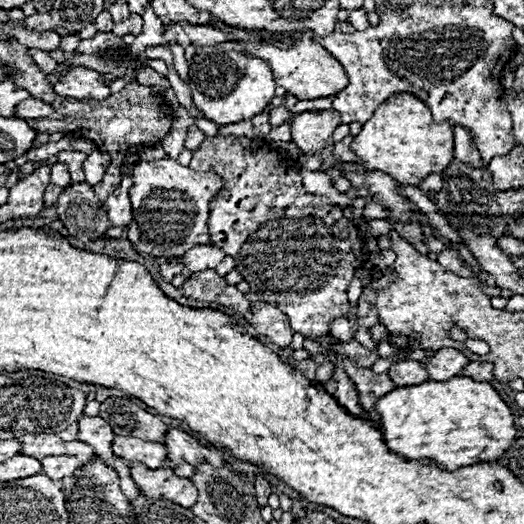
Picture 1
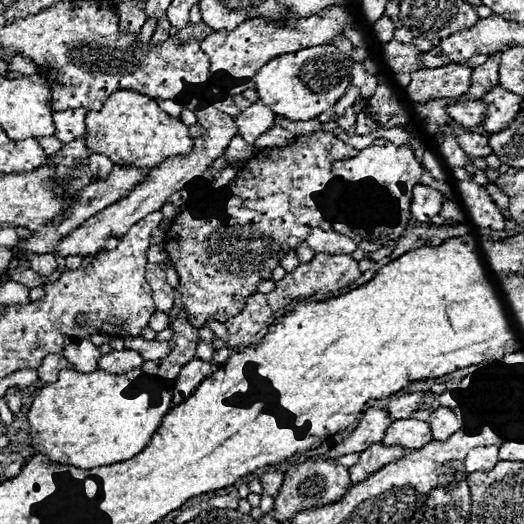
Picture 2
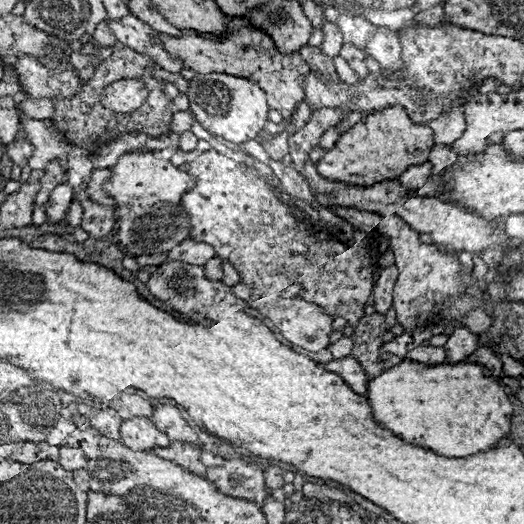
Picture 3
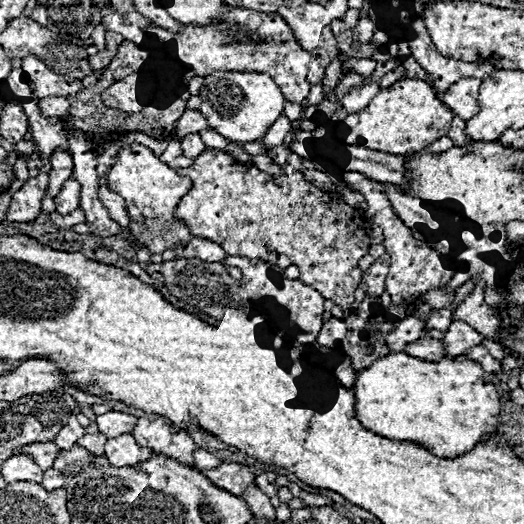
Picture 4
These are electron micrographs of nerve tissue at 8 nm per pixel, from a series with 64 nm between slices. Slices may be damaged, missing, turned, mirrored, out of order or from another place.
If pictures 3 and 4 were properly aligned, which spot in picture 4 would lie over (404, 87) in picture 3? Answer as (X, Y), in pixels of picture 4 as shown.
(427, 61)

